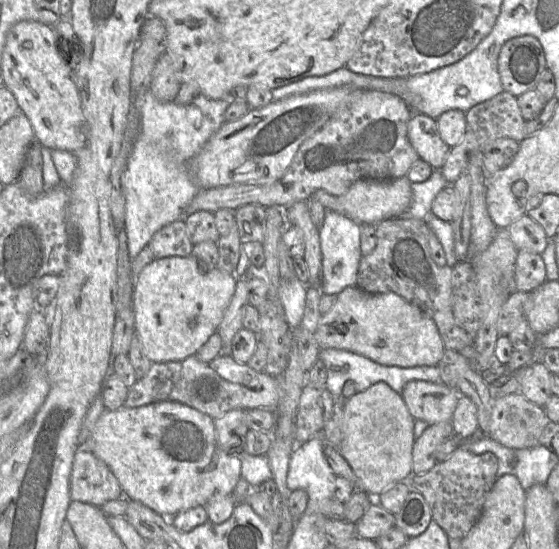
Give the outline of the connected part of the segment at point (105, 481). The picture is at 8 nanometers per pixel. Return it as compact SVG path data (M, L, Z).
M91 439L80 444L74 455L70 477L71 501L101 507L106 502L123 496L123 490L115 475L93 453Z

